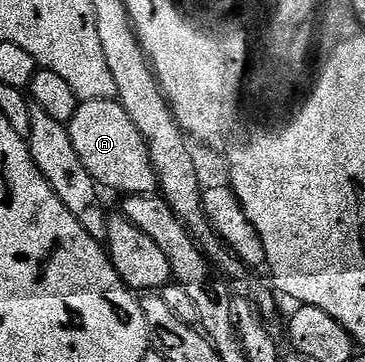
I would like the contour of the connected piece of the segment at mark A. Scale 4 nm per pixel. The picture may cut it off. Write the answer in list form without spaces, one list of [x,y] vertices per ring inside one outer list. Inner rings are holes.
[[[117,99],[81,101],[68,127],[72,146],[76,146],[76,154],[80,154],[80,162],[84,162],[88,174],[92,174],[94,181],[103,189],[115,188],[121,194],[150,194],[158,188],[158,175],[154,173],[144,138]]]

